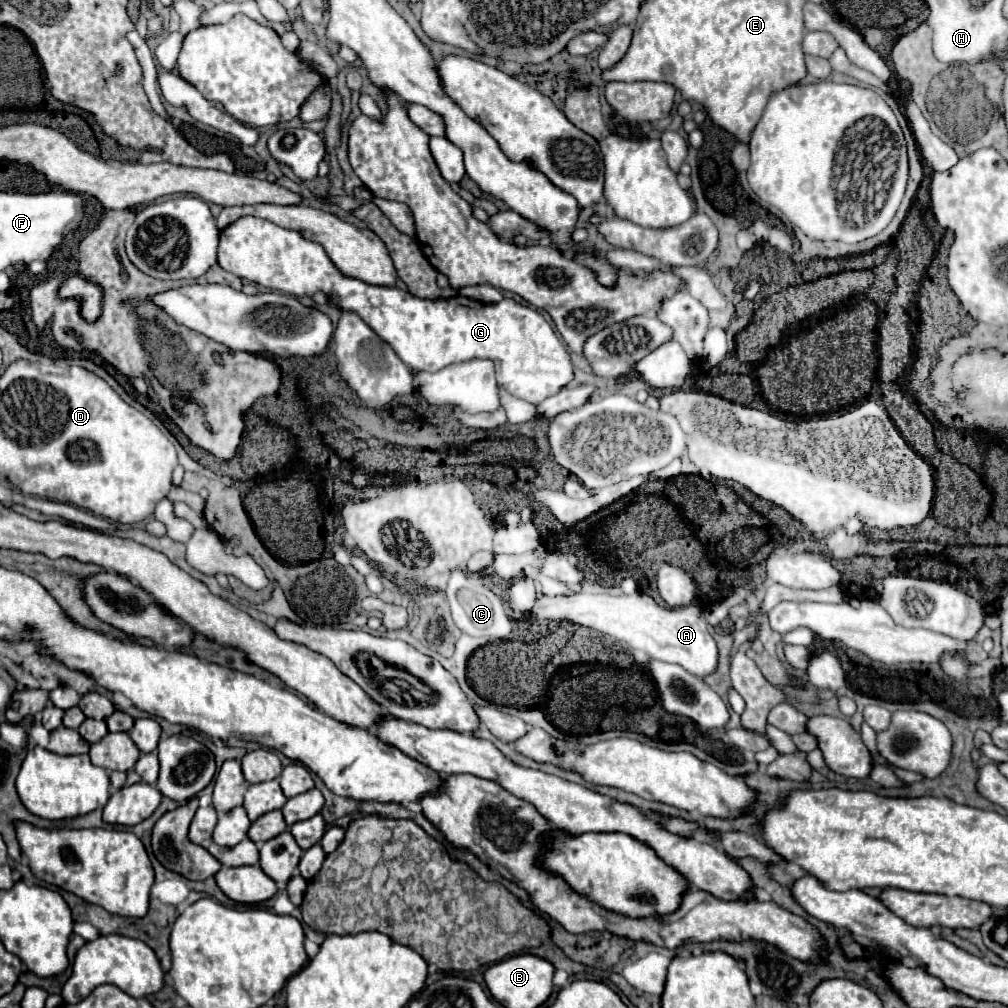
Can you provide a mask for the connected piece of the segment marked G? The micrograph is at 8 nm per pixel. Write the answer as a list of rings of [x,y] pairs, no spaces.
[[[243,216],[231,226],[227,226],[221,232],[221,240],[219,240],[219,266],[239,278],[245,278],[259,286],[279,290],[283,294],[291,294],[297,298],[313,296],[317,290],[325,292],[325,296],[331,298],[335,304],[339,304],[341,310],[357,312],[415,372],[421,372],[421,370],[437,372],[443,366],[453,364],[453,362],[487,358],[487,360],[493,360],[495,364],[497,384],[509,394],[521,400],[527,400],[531,404],[539,404],[541,400],[557,394],[561,388],[565,388],[573,380],[573,364],[571,364],[567,346],[557,338],[549,322],[535,308],[517,304],[515,300],[507,300],[507,298],[503,298],[497,304],[485,304],[479,300],[465,298],[461,294],[451,296],[451,298],[441,298],[441,300],[425,300],[397,286],[371,286],[361,280],[343,276],[333,266],[333,262],[327,258],[325,250],[319,244],[309,242],[303,236],[299,236],[299,232],[285,230],[269,220]]]

